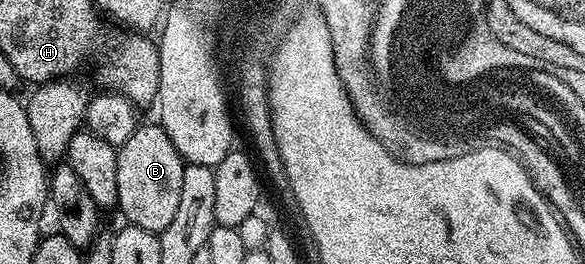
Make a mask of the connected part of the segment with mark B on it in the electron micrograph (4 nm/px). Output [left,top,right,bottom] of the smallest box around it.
[117,124,185,235]

